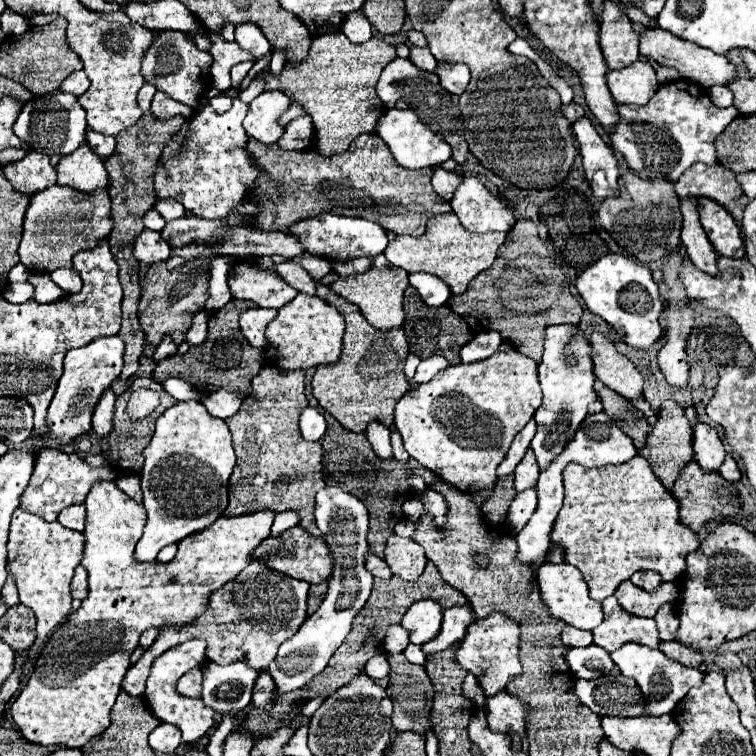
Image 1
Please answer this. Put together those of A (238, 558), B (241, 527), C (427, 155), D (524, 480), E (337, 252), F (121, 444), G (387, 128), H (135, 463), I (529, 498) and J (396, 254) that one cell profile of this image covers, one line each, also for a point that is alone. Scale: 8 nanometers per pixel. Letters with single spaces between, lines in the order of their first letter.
A B
C G
D
E
F H
I
J

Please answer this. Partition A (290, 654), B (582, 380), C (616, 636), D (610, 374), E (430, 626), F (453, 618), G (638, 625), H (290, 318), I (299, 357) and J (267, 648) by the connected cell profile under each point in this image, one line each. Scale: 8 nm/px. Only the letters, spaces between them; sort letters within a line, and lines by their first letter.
A
B
C G
D
E
F
H I
J

